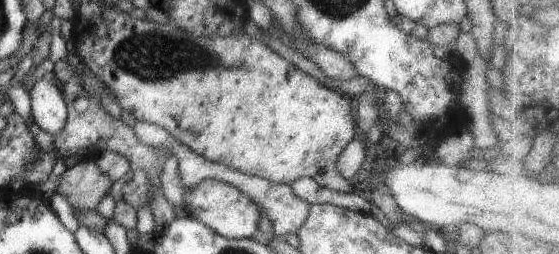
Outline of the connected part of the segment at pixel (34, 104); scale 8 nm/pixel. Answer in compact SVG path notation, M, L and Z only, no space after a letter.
M47 73L39 80L35 79L34 86L27 91L33 122L52 136L64 129L67 120L66 99L56 80L54 74Z

